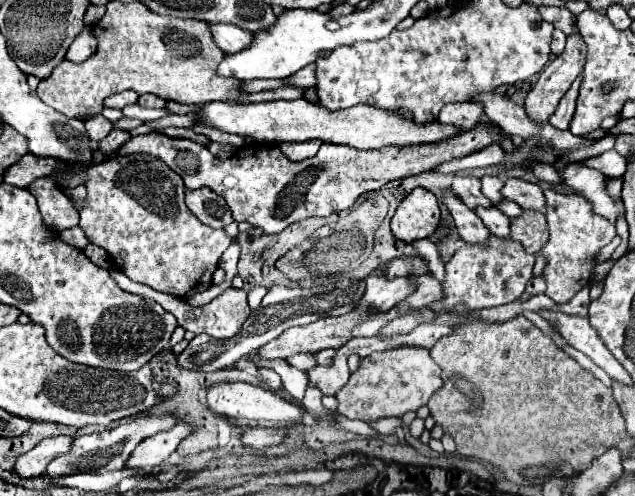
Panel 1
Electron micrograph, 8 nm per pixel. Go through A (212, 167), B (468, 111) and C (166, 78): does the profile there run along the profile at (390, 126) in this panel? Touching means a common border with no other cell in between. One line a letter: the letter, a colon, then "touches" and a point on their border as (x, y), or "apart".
A: touches (392, 144)
B: touches (450, 124)
C: touches (217, 100)

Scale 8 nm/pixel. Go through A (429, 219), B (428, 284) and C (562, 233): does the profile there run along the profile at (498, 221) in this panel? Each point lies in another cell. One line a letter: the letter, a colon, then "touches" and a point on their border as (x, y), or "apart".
A: apart
B: apart
C: apart

